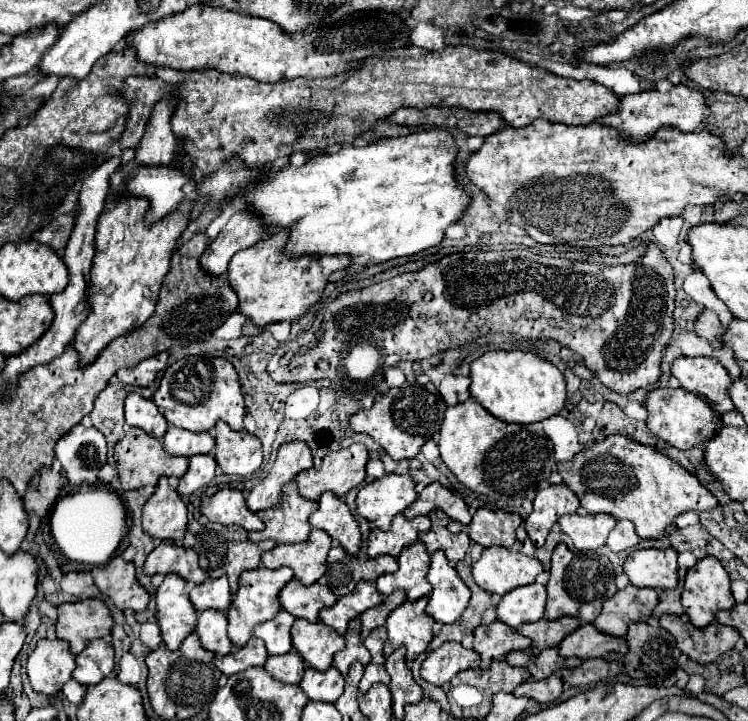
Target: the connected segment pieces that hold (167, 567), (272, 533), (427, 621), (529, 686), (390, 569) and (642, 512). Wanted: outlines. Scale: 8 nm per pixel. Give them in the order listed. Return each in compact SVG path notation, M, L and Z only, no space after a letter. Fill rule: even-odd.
M163 541L147 555L143 573L147 577L151 577L155 573L161 573L161 575L175 573L175 575L183 577L187 583L195 583L195 585L199 585L207 579L207 573L203 573L197 565L197 553L193 549L175 547L169 541Z
M289 481L283 485L281 501L273 509L265 509L261 519L265 529L259 533L249 533L253 543L263 541L261 537L299 537L299 539L273 539L279 543L293 543L293 541L307 541L309 537L309 521L307 517L317 509L317 501L303 499L295 491L295 483Z
M427 597L405 601L387 617L387 647L383 649L385 655L395 651L397 647L405 647L407 661L413 661L427 649L429 641L433 639L435 621L425 613L425 607Z
M551 675L543 681L525 681L523 685L519 685L513 695L515 697L531 697L539 703L553 703L555 699L559 699L563 691L563 683L559 679L559 675Z
M333 547L329 551L327 565L329 565L327 585L337 597L341 597L351 593L361 579L375 581L383 573L395 573L397 559L391 555L379 555L375 559L359 561L359 559L349 559L341 547Z
M609 435L603 441L593 443L589 449L577 453L571 461L559 463L559 475L563 477L563 483L579 497L581 507L587 513L607 513L617 521L627 519L635 525L637 535L643 539L663 539L667 535L667 529L673 527L675 519L683 513L705 513L719 507L717 499L697 481L695 475L691 475L679 463L671 461L667 455L651 449L649 445L639 445L621 435Z

